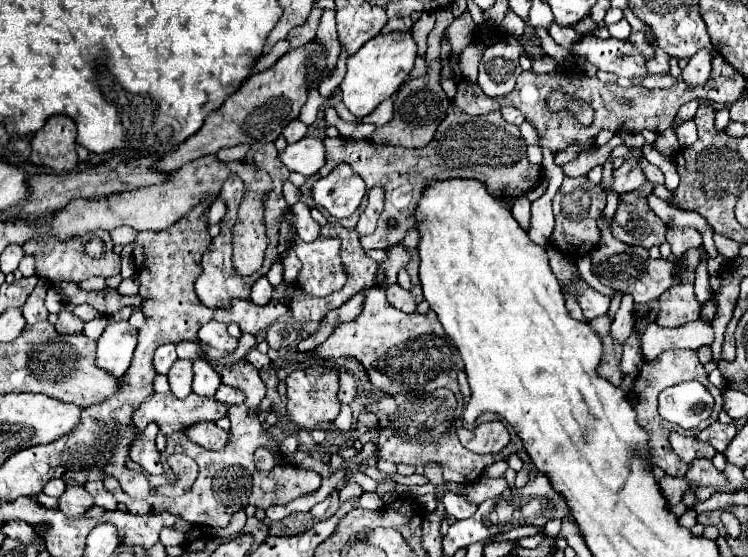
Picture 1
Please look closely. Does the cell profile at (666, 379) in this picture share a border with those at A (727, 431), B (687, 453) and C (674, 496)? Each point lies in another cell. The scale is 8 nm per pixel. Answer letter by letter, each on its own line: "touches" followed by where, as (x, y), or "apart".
A: touches (706, 427)
B: touches (673, 448)
C: touches (675, 476)

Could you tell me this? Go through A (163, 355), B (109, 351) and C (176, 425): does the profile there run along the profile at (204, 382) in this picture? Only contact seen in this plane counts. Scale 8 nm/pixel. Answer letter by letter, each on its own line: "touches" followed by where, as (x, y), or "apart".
A: apart
B: apart
C: touches (202, 395)

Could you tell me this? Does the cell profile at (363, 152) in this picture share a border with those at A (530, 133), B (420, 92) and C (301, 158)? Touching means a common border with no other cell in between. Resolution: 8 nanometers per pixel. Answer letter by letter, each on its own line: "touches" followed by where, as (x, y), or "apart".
A: touches (521, 136)
B: touches (414, 147)
C: touches (325, 158)

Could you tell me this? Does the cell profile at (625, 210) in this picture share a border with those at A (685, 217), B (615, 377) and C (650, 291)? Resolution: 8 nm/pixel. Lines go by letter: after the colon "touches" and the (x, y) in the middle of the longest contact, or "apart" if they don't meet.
A: touches (654, 212)
B: apart
C: touches (629, 243)

